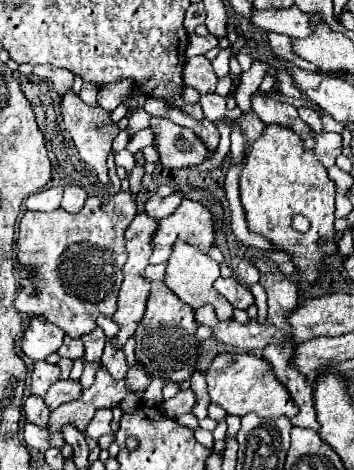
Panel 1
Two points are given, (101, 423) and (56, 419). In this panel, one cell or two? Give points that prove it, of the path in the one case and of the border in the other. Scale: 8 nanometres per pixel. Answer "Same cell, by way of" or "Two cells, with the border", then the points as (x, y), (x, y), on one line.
Two cells, with the border (85, 432), (86, 428), (89, 426), (89, 423), (91, 422), (91, 419), (93, 419), (95, 413), (98, 410), (112, 408)

